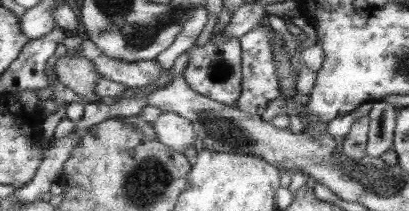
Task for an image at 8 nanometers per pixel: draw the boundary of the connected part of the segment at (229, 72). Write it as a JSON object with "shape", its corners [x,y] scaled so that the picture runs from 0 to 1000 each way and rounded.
{"shape":[[[565,166],[540,194],[509,194],[496,218],[472,213],[462,232],[462,289],[450,332],[452,379],[467,427],[540,493],[577,498],[589,450],[589,213],[584,180]]]}

